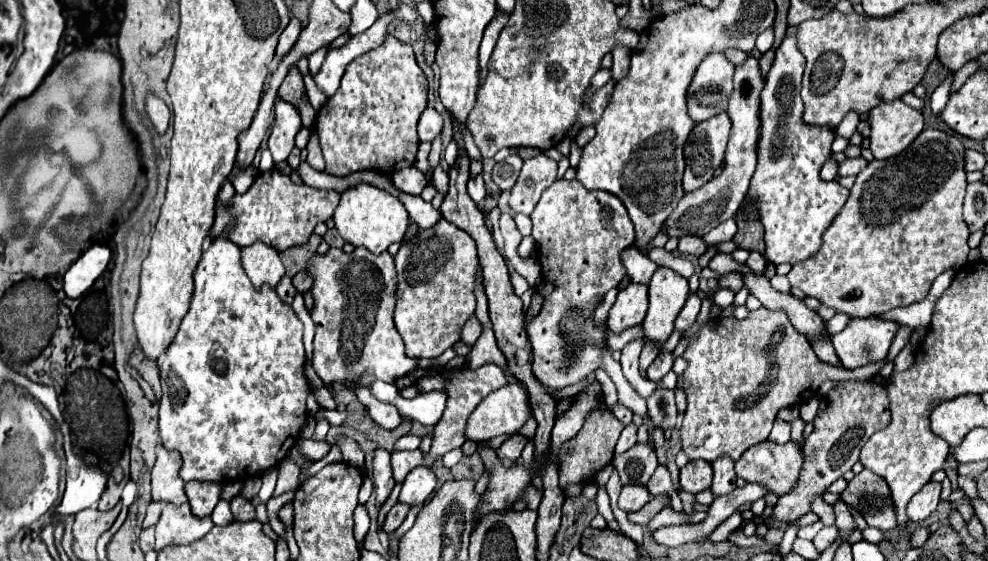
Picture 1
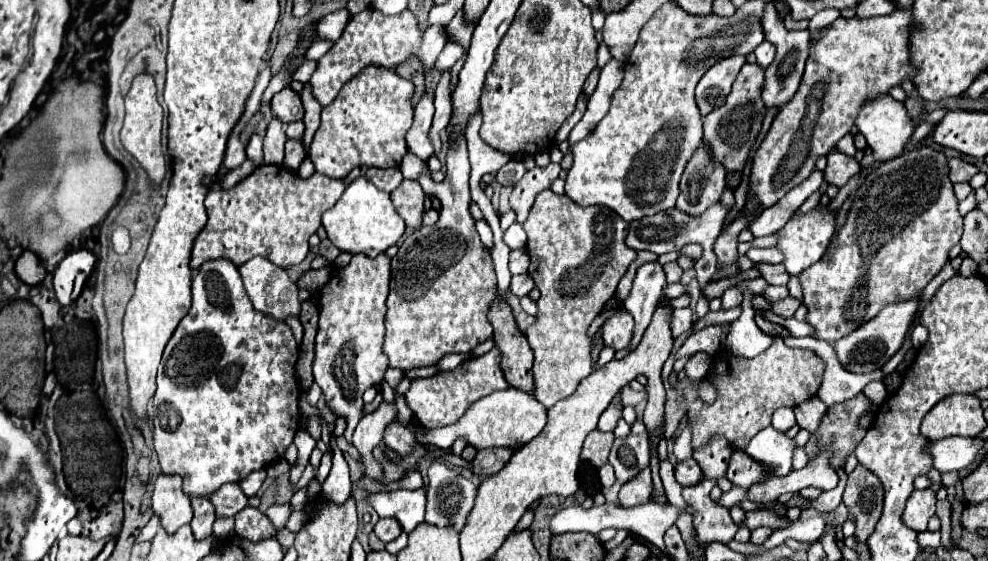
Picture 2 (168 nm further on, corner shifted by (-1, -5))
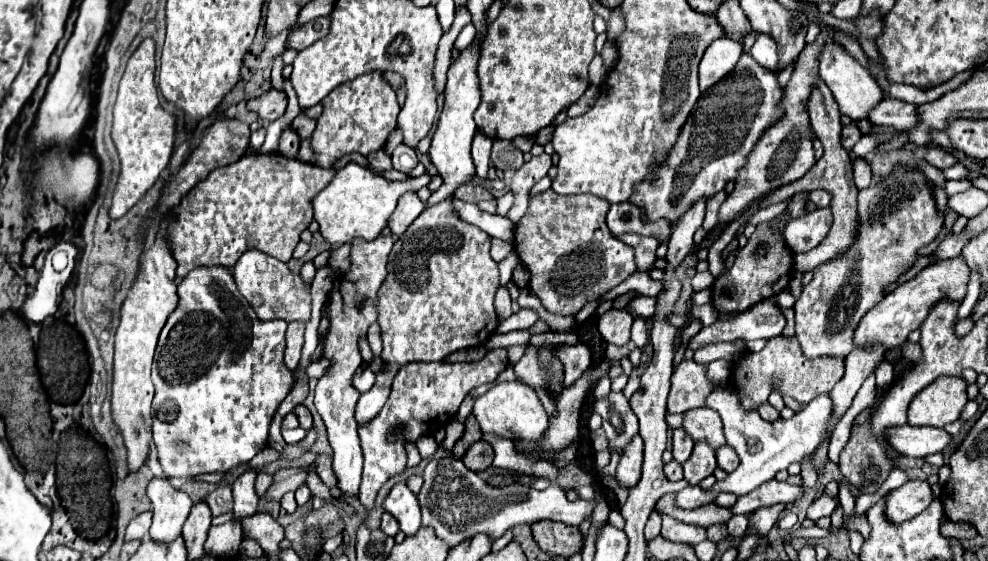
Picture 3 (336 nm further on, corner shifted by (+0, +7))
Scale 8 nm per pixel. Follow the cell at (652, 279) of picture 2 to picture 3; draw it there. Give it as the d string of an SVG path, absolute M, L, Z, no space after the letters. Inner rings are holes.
M622 234L622 236L616 236L616 238L620 238L622 242L630 244L636 250L636 264L638 264L640 272L650 272L652 270L652 264L656 260L656 248L658 248L658 242L652 236Z

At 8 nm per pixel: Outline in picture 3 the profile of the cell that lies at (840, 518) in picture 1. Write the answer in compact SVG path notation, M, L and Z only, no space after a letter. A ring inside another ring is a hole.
M768 480L760 484L756 490L744 494L738 498L738 502L730 508L732 514L744 514L748 516L750 512L766 506L774 506L778 502L790 504L798 498L798 486L790 486L788 482L778 482L778 480Z

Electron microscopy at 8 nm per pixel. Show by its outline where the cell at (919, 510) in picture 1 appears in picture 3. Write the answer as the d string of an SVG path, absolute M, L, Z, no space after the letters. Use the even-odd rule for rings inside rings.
M908 480L900 488L890 490L886 494L884 514L886 514L888 522L902 524L902 522L918 516L922 510L926 510L930 502L932 502L930 484L922 482L922 480Z

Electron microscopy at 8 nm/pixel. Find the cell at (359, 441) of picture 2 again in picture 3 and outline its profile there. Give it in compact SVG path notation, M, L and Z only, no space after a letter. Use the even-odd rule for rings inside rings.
M448 200L424 208L410 228L394 242L388 260L388 276L378 290L378 322L382 328L382 362L384 368L376 374L374 386L364 392L356 404L356 420L368 422L386 404L390 384L400 366L410 362L442 362L452 352L482 346L496 332L498 316L494 310L494 294L498 290L498 264L490 256L490 236L478 228L468 228L452 216Z

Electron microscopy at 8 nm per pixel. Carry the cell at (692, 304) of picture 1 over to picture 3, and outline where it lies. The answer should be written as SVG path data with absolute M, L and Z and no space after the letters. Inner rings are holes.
M638 294L638 296L634 296L634 298L628 302L626 310L628 310L632 316L650 318L652 312L654 312L654 306L656 306L656 298L650 298L650 296L642 296L642 294Z

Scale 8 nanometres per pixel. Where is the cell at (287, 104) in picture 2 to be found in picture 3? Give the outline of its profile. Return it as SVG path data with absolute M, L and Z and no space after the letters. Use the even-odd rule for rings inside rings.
M272 88L266 94L262 94L260 98L250 100L248 108L254 110L256 114L260 114L260 118L264 118L268 122L274 122L276 118L280 118L286 112L286 104L288 104L286 94Z

